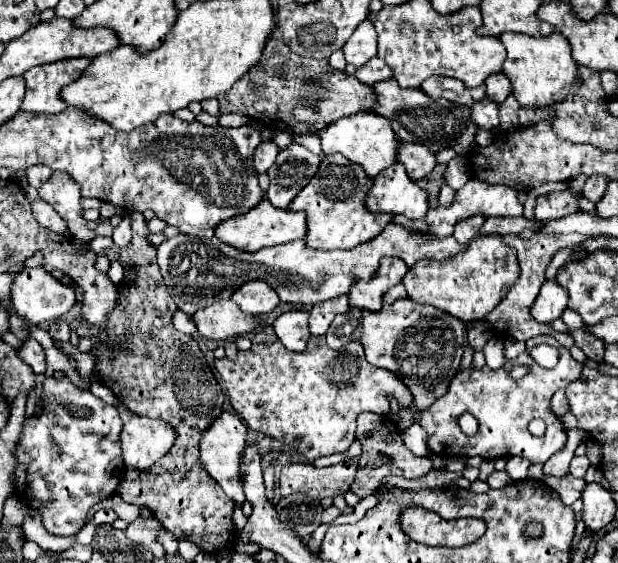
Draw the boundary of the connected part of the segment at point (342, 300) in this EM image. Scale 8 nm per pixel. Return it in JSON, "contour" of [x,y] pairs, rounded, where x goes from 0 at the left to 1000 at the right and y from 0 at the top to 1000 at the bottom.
{"contour":[[[549,526],[549,529],[539,529],[539,533],[526,533],[526,536],[516,536],[510,544],[503,544],[500,551],[500,583],[503,583],[503,593],[506,597],[519,597],[529,590],[529,583],[536,579],[539,565],[545,558],[558,558],[565,554],[565,529],[561,526]]]}

